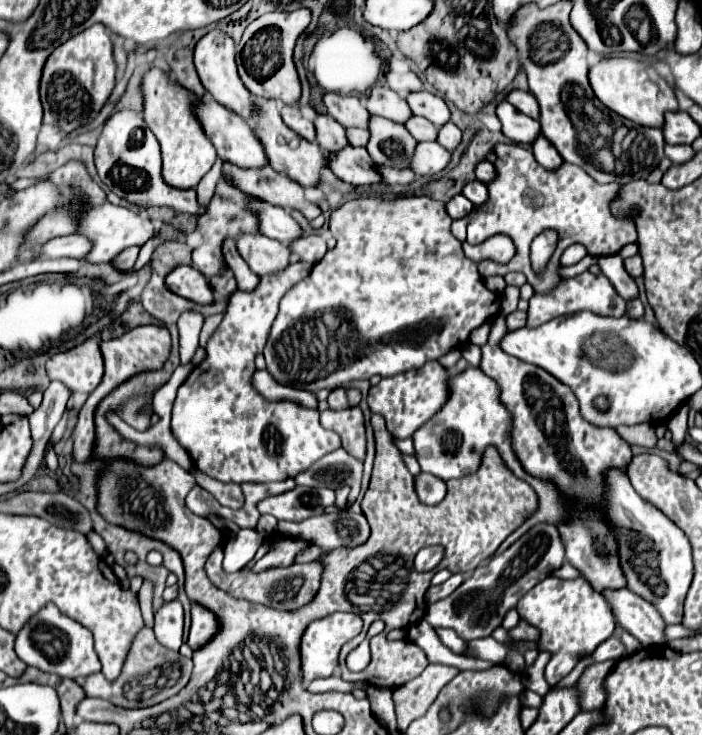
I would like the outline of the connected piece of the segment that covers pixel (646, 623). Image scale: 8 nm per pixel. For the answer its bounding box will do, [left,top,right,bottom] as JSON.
[604,589,664,647]

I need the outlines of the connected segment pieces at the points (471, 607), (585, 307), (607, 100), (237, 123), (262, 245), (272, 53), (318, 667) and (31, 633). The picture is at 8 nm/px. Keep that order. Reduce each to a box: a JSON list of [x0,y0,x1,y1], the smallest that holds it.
[[424,525,566,641],[528,271,626,327],[590,59,678,127],[194,99,268,169],[236,235,290,277],[236,7,312,105],[302,613,362,683],[16,605,102,679]]

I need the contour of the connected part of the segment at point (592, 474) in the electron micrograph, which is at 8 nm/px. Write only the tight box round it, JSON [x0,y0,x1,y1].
[480,343,632,509]

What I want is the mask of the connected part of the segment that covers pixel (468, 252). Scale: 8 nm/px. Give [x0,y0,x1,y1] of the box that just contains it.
[462,234,516,264]

